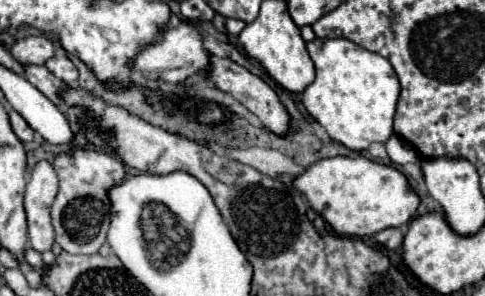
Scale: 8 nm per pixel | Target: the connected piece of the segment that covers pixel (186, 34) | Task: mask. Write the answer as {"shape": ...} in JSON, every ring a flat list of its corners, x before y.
{"shape":[[182,22,178,28,170,28,162,38,158,38,152,46,142,50,134,60,134,70,140,70,152,82,166,82,166,84,184,84,194,72,206,68,210,64,210,52,204,48,202,32,190,24]]}

